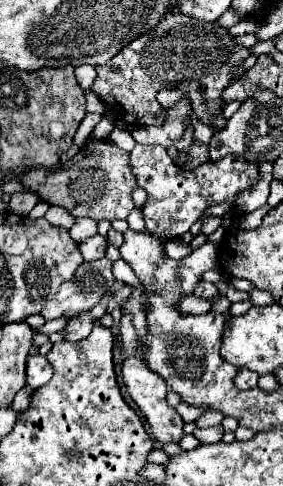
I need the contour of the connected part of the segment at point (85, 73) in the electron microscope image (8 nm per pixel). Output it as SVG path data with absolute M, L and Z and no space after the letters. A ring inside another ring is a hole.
M91 65L75 67L75 75L77 75L77 81L79 81L81 89L87 91L91 87L91 83L95 81L95 67L91 67Z

